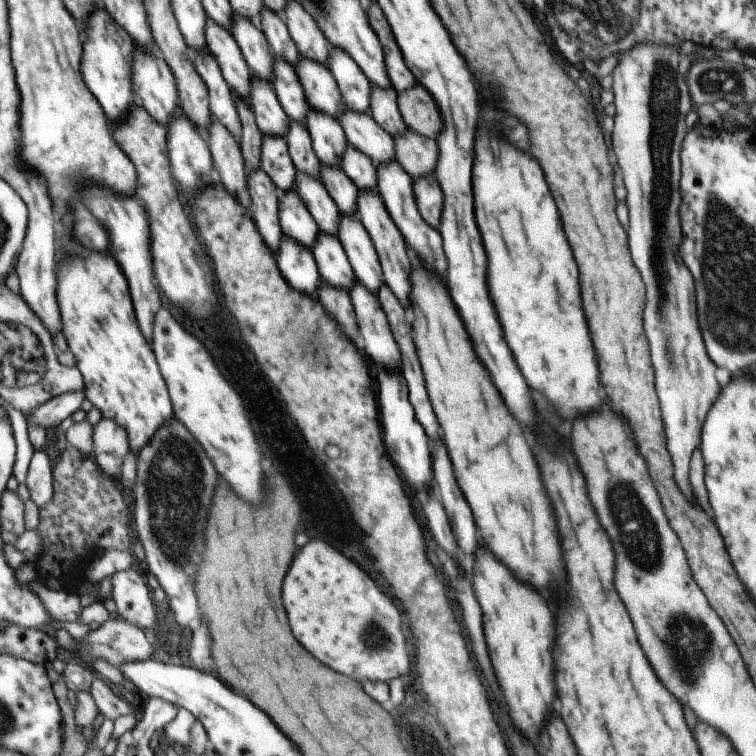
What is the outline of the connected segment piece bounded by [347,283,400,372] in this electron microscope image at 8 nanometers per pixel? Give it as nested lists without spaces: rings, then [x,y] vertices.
[[[353,284],[353,288],[347,292],[362,338],[361,352],[365,358],[369,356],[369,360],[373,360],[376,367],[391,368],[393,372],[397,372],[400,350],[380,302],[361,284]]]

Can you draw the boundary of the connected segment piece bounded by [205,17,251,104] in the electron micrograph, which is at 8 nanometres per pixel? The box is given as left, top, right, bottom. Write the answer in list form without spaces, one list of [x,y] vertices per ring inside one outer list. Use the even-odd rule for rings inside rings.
[[[211,17],[207,20],[205,35],[209,51],[215,56],[232,93],[248,104],[251,76],[241,56],[241,48],[237,40],[230,30],[217,24]]]

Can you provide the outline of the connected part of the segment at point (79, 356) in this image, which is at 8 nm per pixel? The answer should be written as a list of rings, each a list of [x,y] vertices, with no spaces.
[[[65,214],[63,224],[63,254],[61,254],[61,288],[58,288],[61,300],[61,316],[65,320],[63,333],[68,347],[76,359],[76,367],[83,374],[86,398],[98,409],[105,419],[115,420],[128,433],[130,448],[135,456],[139,456],[152,443],[153,436],[163,428],[165,420],[173,420],[175,410],[169,396],[168,382],[161,376],[157,358],[153,354],[151,344],[145,340],[137,316],[135,306],[129,292],[129,282],[115,258],[103,252],[89,252],[89,248],[77,244],[73,240],[73,216]]]

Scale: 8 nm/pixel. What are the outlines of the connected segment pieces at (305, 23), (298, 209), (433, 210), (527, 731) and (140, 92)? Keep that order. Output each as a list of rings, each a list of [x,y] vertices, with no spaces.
[[[297,1],[286,4],[282,17],[299,56],[327,66],[330,46],[321,30],[317,28],[315,20],[297,4]]]
[[[293,190],[282,194],[277,206],[277,215],[282,236],[287,236],[293,242],[311,250],[319,230]]]
[[[425,174],[412,180],[412,190],[421,218],[428,226],[437,230],[441,212],[441,192],[433,174]]]
[[[485,548],[475,550],[473,592],[483,614],[485,644],[509,718],[519,732],[533,740],[555,696],[551,664],[553,616],[547,602],[529,584],[515,580],[513,574]]]
[[[136,48],[133,60],[133,87],[136,101],[154,120],[169,126],[180,110],[180,94],[173,70],[163,57]]]

